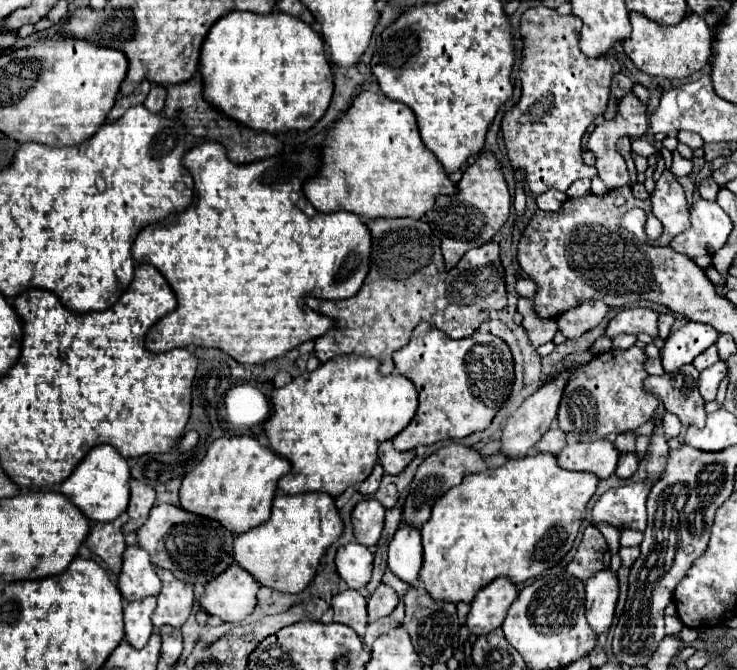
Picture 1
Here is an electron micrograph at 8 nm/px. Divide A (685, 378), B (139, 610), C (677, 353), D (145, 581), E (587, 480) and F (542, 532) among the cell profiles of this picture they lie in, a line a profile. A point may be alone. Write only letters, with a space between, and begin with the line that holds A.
A
B
C
D
E F

